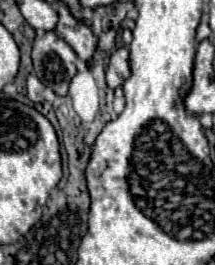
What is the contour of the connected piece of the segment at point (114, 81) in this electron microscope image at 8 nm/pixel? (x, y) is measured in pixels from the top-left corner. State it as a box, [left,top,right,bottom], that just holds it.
[106,48,130,88]

